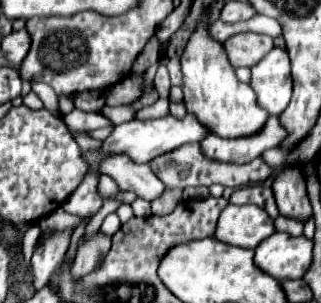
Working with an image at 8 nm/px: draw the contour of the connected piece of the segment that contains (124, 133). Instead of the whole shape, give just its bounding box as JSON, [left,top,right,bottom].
[82,114,208,174]

